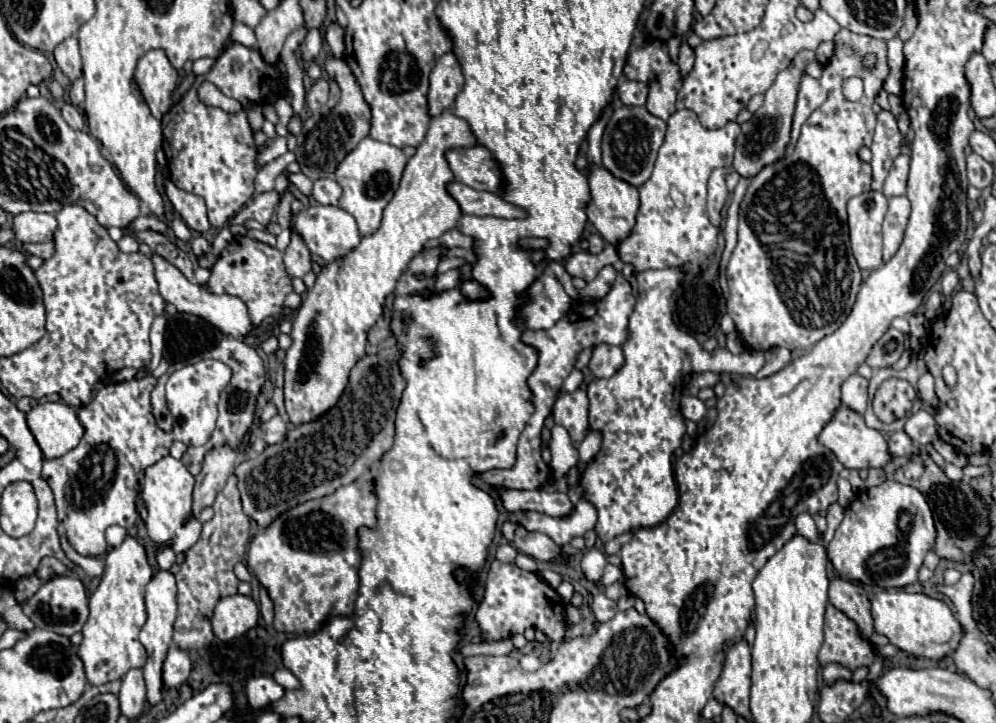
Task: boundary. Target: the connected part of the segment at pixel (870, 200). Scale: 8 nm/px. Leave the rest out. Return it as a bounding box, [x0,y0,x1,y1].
[847,191,887,271]

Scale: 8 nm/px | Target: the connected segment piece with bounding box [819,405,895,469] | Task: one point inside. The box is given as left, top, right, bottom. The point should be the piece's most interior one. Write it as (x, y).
(856, 446)

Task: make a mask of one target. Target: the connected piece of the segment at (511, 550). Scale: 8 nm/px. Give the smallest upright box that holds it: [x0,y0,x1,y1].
[495,543,517,563]

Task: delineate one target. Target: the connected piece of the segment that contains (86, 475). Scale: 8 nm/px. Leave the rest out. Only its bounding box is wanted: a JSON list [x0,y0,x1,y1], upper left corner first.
[41,375,173,555]

